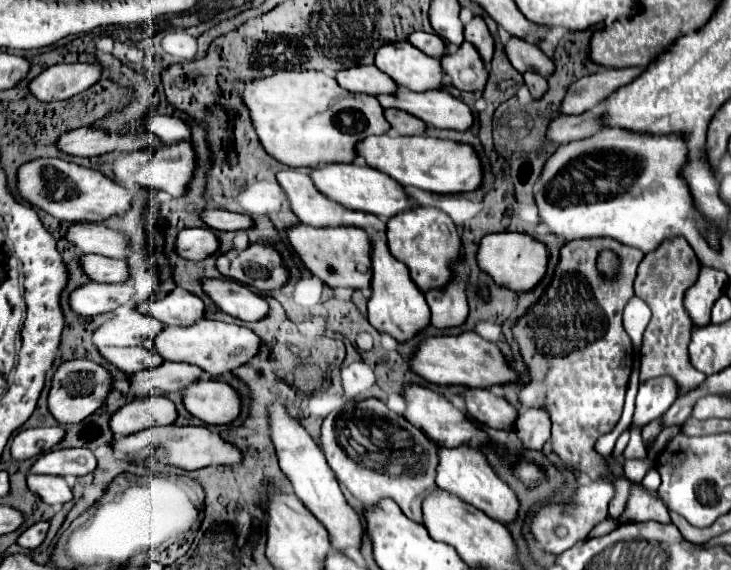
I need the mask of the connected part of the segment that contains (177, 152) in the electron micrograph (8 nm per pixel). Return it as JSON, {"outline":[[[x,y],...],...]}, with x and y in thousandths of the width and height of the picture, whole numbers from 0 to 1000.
{"outline":[[[241,249],[241,253],[222,253],[216,263],[189,263],[181,270],[172,270],[170,277],[159,281],[153,288],[156,312],[167,319],[170,326],[186,326],[186,330],[208,330],[235,340],[238,347],[246,347],[254,340],[257,323],[265,312],[268,302],[268,267],[260,249]]]}

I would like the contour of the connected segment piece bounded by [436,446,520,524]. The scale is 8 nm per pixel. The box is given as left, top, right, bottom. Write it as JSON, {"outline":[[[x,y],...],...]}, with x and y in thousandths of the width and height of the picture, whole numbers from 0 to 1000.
{"outline":[[[629,782],[629,786],[618,786],[618,789],[602,786],[602,821],[599,821],[596,849],[605,860],[627,870],[637,884],[646,884],[648,891],[665,898],[670,909],[684,912],[687,919],[698,919],[709,909],[709,895],[711,895],[709,870],[692,846],[687,846],[679,835],[679,828],[673,825],[673,818],[662,804],[662,796],[643,782]]]}

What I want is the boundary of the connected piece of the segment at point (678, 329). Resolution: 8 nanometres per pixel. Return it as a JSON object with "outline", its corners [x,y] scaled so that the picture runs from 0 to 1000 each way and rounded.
{"outline":[[[919,418],[906,425],[903,435],[882,446],[874,463],[873,484],[867,495],[870,519],[878,523],[892,544],[892,561],[881,582],[881,600],[876,614],[876,670],[914,656],[922,660],[925,670],[930,670],[930,688],[936,691],[966,667],[966,660],[955,653],[941,628],[947,568],[941,551],[936,551],[936,537],[933,537],[936,512],[955,491],[958,470],[960,463],[947,432],[936,418]]]}

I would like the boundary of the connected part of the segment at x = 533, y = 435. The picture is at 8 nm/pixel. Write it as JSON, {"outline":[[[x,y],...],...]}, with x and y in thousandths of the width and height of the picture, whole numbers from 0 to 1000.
{"outline":[[[720,716],[711,723],[703,758],[725,789],[741,789],[752,768],[752,730],[747,716]]]}

